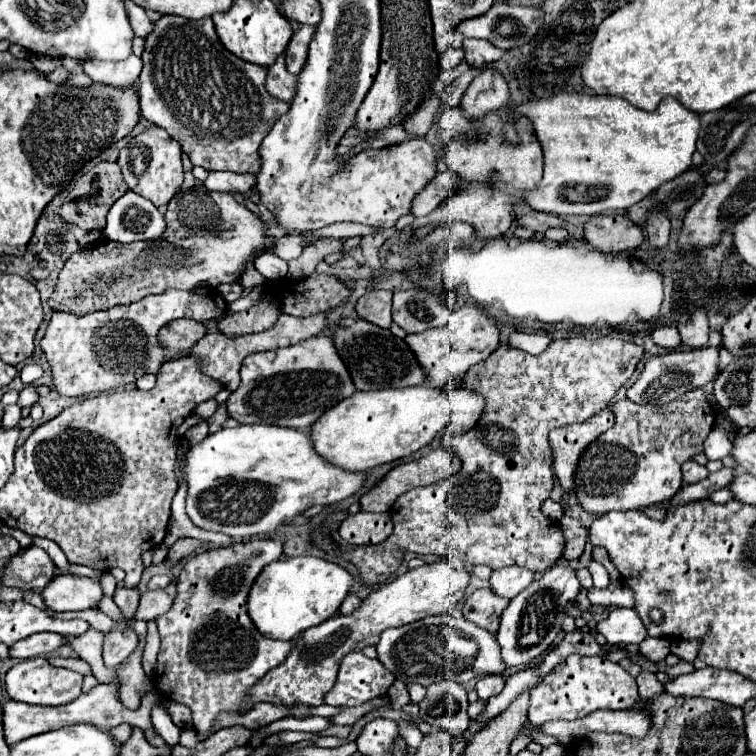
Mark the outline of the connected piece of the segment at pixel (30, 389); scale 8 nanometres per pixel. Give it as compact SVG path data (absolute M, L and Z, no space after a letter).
M30 384L26 386L22 392L20 392L20 400L18 400L18 406L26 408L26 406L32 406L34 402L38 402L38 384Z

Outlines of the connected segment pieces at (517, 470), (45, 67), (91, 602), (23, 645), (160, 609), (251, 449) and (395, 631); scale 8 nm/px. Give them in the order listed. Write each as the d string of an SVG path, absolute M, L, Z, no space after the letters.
M584 336L554 340L540 356L530 356L514 346L500 346L484 362L470 368L462 378L462 386L484 394L486 410L482 418L468 434L458 436L446 432L442 438L444 448L460 456L462 468L446 480L422 488L412 488L402 494L390 510L394 532L388 536L388 540L374 546L346 548L342 550L342 556L358 566L364 584L380 584L390 574L394 574L402 562L402 552L436 556L460 554L464 562L472 566L486 564L492 570L498 570L516 564L534 572L546 572L562 558L564 548L558 522L544 516L540 510L542 502L550 496L554 486L552 448L548 434L550 430L566 424L586 422L596 412L606 408L616 396L618 388L624 386L624 382L628 382L628 378L636 372L642 358L642 346L608 336L598 340L586 340Z
M30 56L30 62L34 64L34 68L36 70L40 70L42 74L44 72L50 72L50 70L54 70L54 68L58 68L58 64L60 64L60 60L58 58L50 58L50 56Z
M68 574L68 576L56 576L56 580L44 588L42 596L48 610L80 612L98 608L98 602L102 600L104 592L100 580Z
M42 632L42 634L28 636L28 638L20 640L18 644L14 644L10 648L10 656L18 658L18 660L28 660L28 658L36 658L36 656L50 656L50 654L56 654L64 644L66 644L66 640L62 634Z
M172 580L172 584L168 588L144 592L134 618L144 620L144 616L146 616L146 620L154 620L154 618L162 616L164 612L170 610L170 606L174 602L174 596L176 596L176 580Z
M240 424L236 428L222 428L214 434L208 434L204 442L192 446L186 454L186 478L186 512L198 528L250 540L252 536L262 538L266 534L278 532L284 524L292 522L314 504L336 504L350 498L364 486L368 472L348 472L324 460L314 450L314 442L308 430L282 428L272 424Z
M450 614L428 616L418 622L384 630L376 652L382 666L404 684L416 682L430 686L438 680L456 680L458 684L466 684L480 676L500 674L506 668L500 658L500 646L488 630Z

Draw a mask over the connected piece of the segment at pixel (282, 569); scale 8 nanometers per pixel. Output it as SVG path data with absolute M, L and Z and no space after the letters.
M280 558L268 564L256 578L254 588L248 594L248 614L264 636L292 640L304 630L338 614L338 608L352 592L352 586L354 576L346 568L324 558Z

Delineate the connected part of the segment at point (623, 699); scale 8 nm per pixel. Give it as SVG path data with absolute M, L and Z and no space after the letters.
M570 654L530 692L528 718L534 728L540 728L550 720L578 720L596 710L630 710L636 702L636 680L620 664L604 656Z

